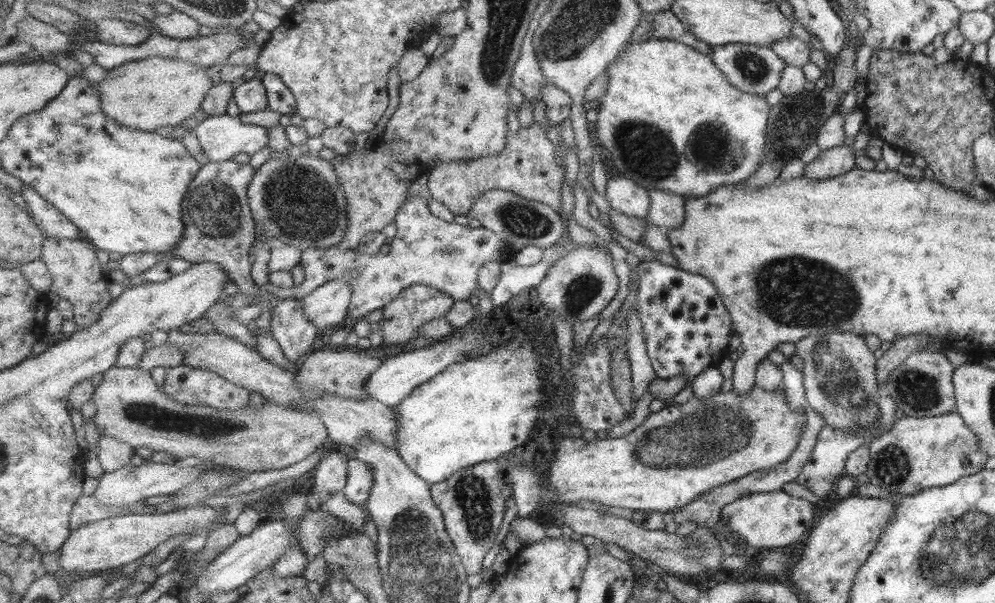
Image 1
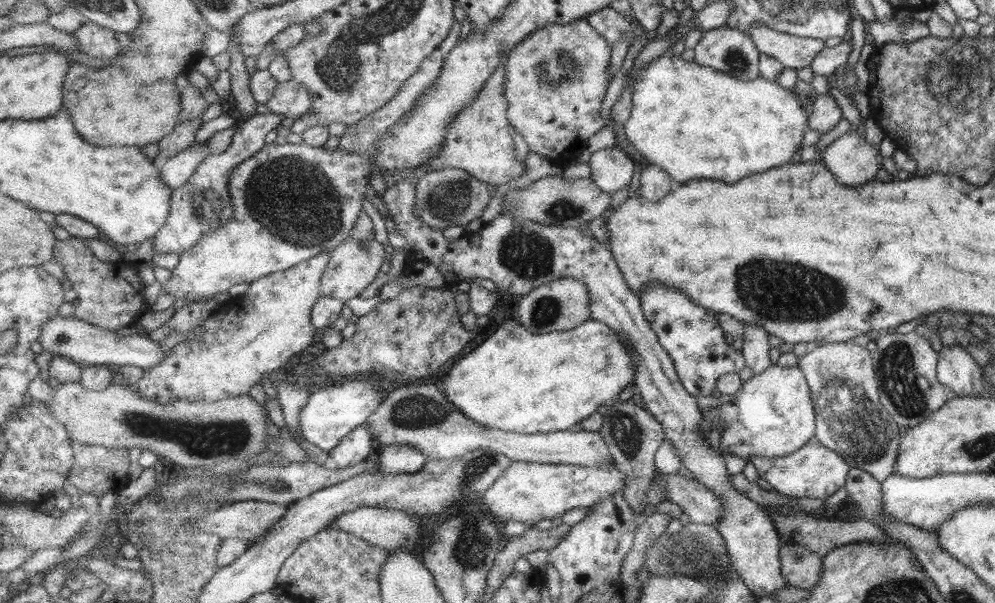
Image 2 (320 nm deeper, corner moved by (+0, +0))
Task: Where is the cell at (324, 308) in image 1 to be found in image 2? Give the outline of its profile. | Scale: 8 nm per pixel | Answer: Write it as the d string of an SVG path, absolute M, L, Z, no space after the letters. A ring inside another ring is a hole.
M362 211L355 228L349 233L349 238L330 253L328 269L325 270L323 281L321 281L322 296L329 296L343 302L359 297L361 292L367 286L371 286L375 278L379 276L381 266L386 261L385 256L387 252L385 252L385 246L376 239L373 220Z

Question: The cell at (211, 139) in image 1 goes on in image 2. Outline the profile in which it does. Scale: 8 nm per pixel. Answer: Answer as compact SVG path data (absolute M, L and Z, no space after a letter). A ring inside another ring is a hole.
M206 141L195 142L181 154L177 154L160 168L161 176L167 186L174 190L188 184L189 179L197 172L201 162L207 160L212 150L207 148Z

